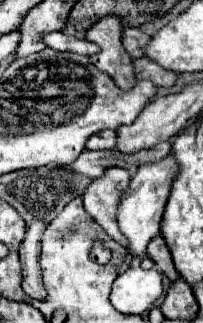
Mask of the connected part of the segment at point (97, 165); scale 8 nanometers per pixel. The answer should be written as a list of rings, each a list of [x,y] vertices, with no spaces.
[[[167,139],[163,143],[157,143],[153,149],[141,149],[133,155],[125,155],[119,151],[83,151],[79,159],[69,165],[69,169],[75,173],[83,173],[91,179],[97,179],[99,175],[103,175],[107,167],[123,167],[135,173],[137,167],[147,161],[159,161],[167,157],[171,153],[171,145],[173,145],[173,139],[171,141]]]

